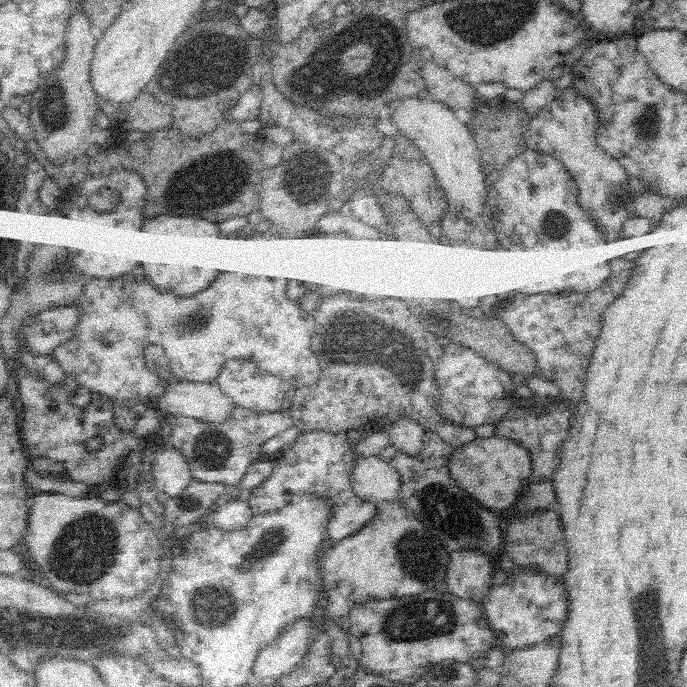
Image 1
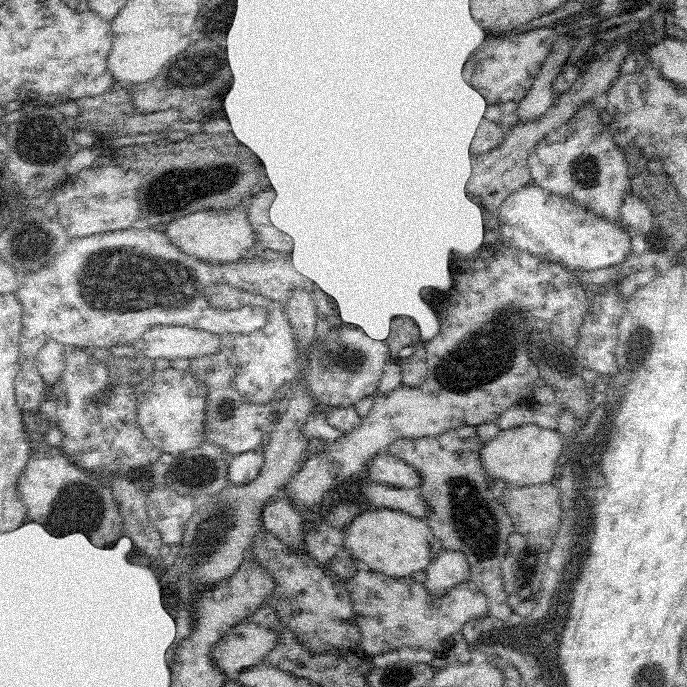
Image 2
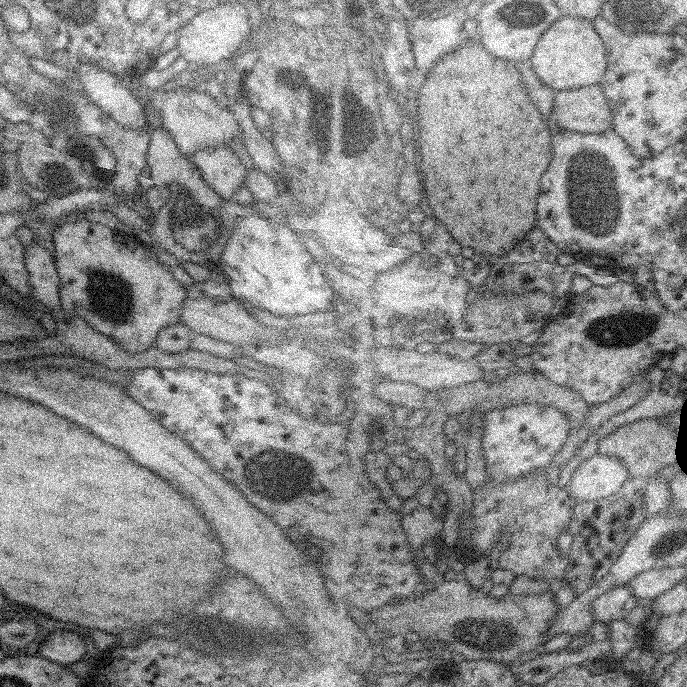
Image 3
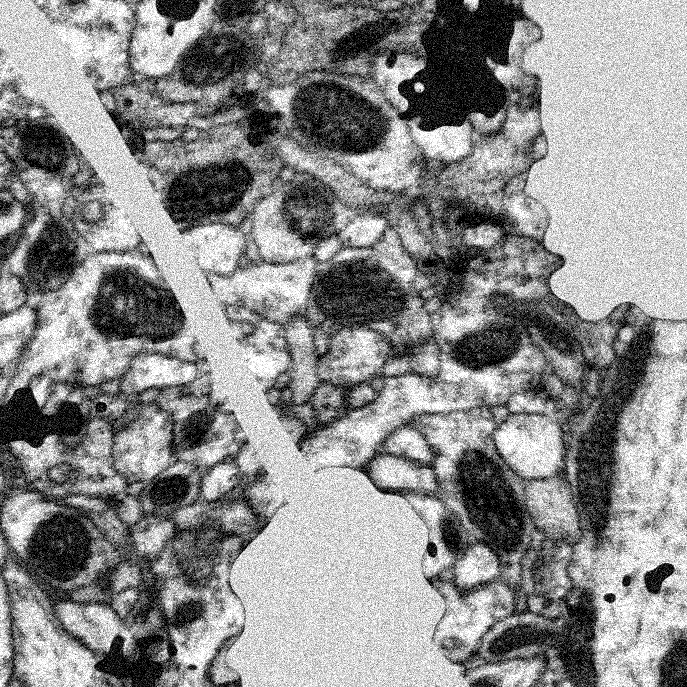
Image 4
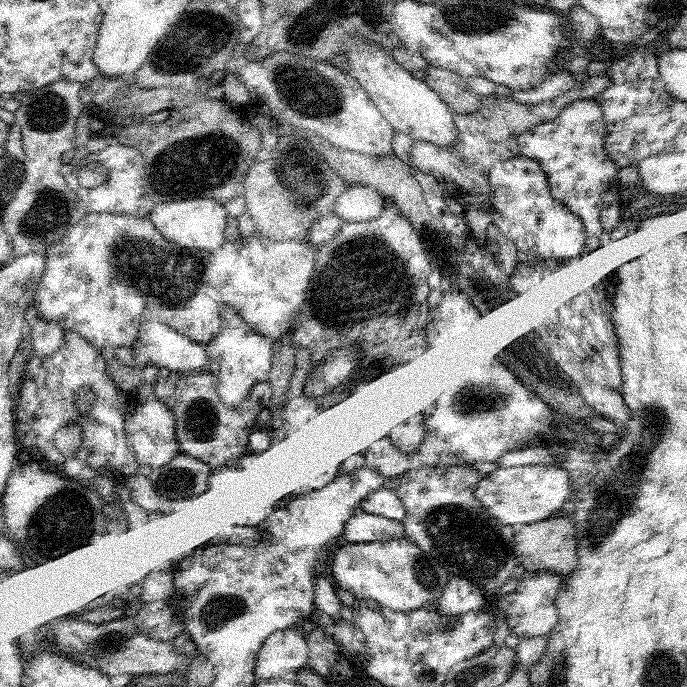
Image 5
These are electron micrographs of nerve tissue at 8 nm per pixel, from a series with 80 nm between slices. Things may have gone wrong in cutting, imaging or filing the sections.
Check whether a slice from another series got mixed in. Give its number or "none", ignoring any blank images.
3

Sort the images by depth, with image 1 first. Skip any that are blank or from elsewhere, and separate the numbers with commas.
1, 5, 4, 2

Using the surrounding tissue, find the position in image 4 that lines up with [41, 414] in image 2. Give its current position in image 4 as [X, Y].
[13, 450]

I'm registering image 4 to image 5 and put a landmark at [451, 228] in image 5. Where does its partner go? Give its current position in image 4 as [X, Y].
[453, 253]

